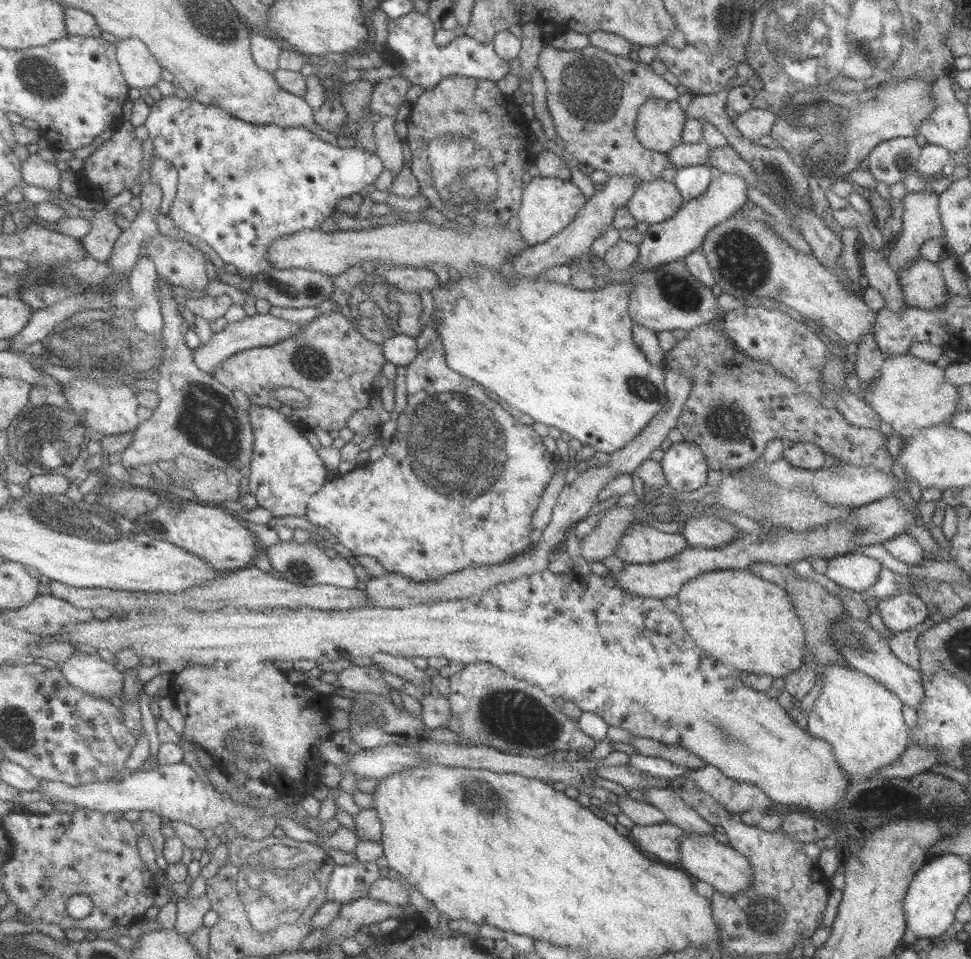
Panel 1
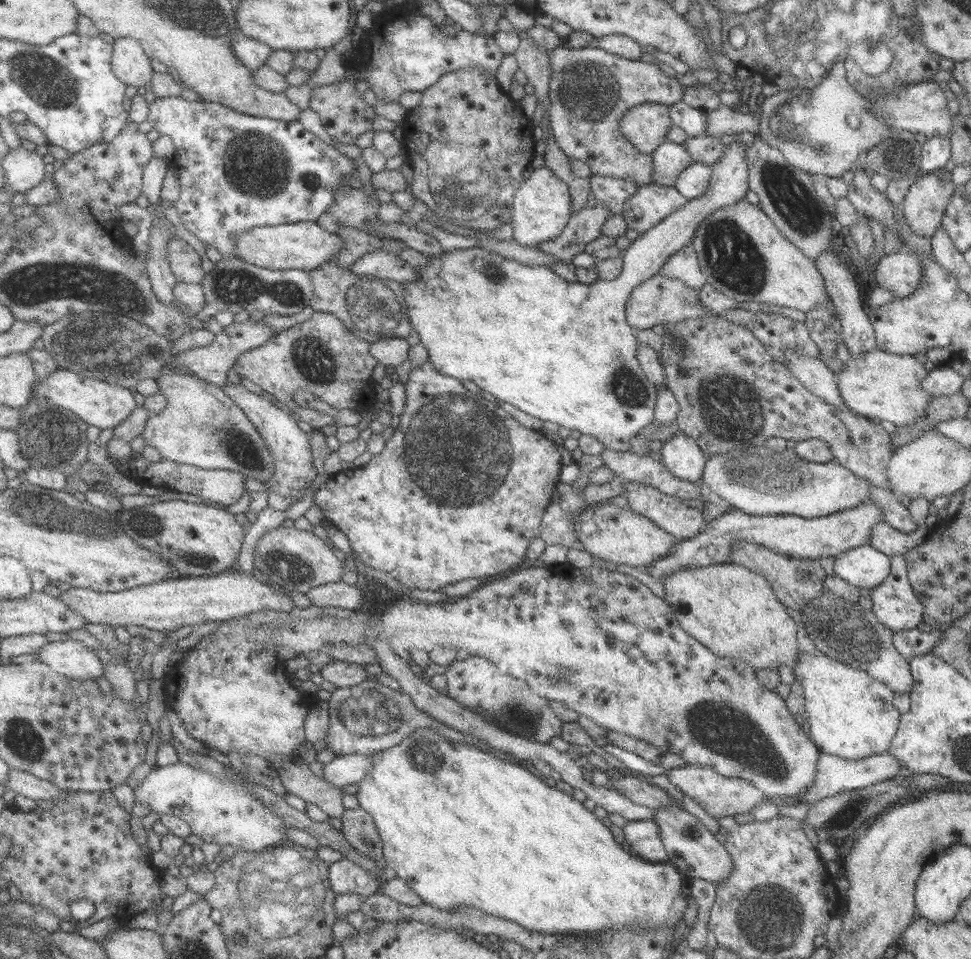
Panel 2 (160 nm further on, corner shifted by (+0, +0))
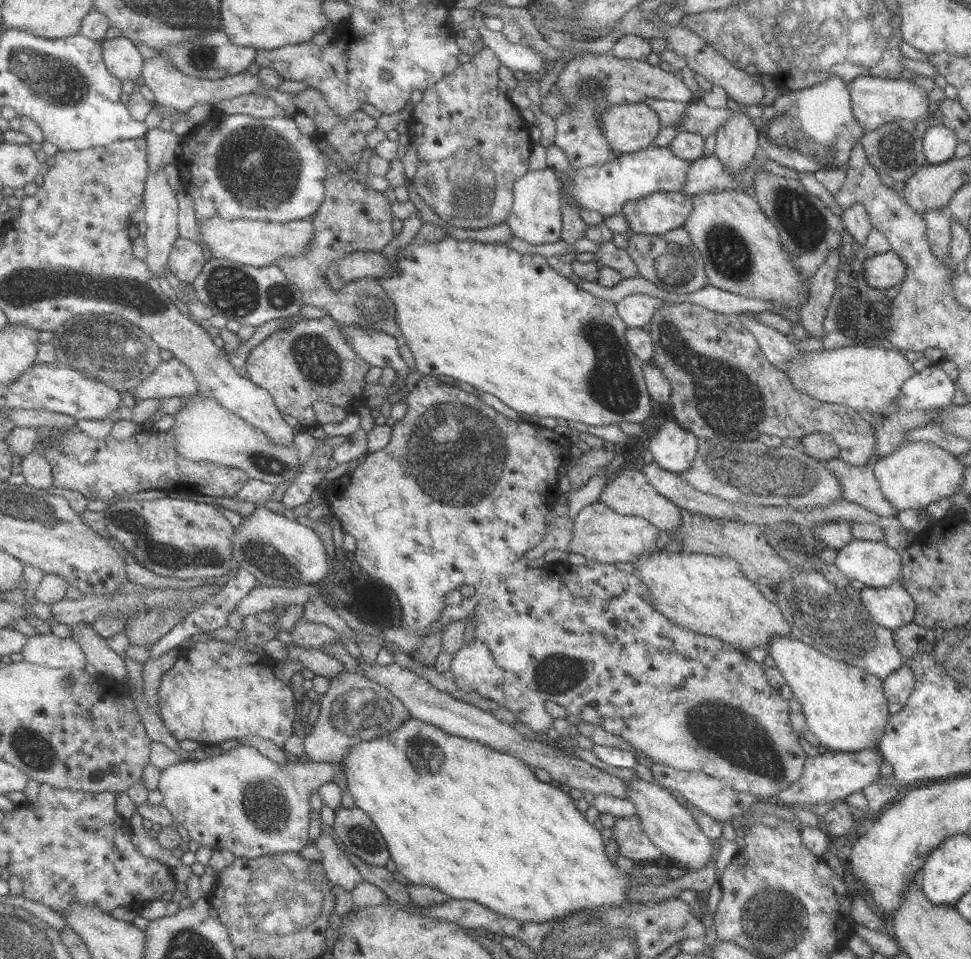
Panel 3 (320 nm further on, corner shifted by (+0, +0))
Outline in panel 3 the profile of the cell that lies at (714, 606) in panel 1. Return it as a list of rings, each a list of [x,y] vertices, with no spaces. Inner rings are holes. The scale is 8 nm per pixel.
[[[655,551],[653,554],[647,556],[637,556],[633,562],[630,562],[631,567],[634,567],[636,577],[645,585],[647,592],[650,594],[651,608],[654,608],[656,612],[659,612],[662,616],[665,616],[675,626],[679,628],[685,628],[685,630],[695,631],[697,634],[705,636],[714,636],[715,638],[722,640],[724,643],[730,644],[733,648],[740,650],[747,654],[747,652],[754,646],[765,645],[768,646],[768,640],[773,636],[784,636],[789,637],[790,631],[789,625],[783,619],[781,611],[775,603],[765,599],[759,591],[755,590],[755,587],[751,586],[751,581],[743,576],[743,573],[739,570],[738,564],[735,563],[731,558],[727,556],[712,556],[712,555],[701,555],[696,553],[675,553],[665,551]]]

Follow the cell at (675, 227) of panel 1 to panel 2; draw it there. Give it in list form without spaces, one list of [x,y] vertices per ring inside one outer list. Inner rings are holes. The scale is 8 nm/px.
[[[731,142],[725,146],[723,156],[711,165],[710,179],[708,187],[701,196],[689,199],[683,206],[668,214],[663,220],[660,220],[655,226],[649,228],[635,239],[623,250],[622,267],[620,273],[613,280],[595,279],[591,285],[580,284],[576,282],[566,282],[559,278],[555,272],[545,265],[527,266],[516,260],[509,260],[504,256],[496,255],[491,251],[485,250],[481,246],[474,246],[467,249],[453,249],[451,251],[442,251],[440,255],[430,255],[428,264],[414,267],[417,280],[405,282],[396,285],[397,297],[405,305],[406,315],[409,324],[417,332],[423,348],[427,350],[428,361],[434,366],[434,369],[443,376],[450,376],[457,380],[471,380],[480,389],[489,392],[498,401],[505,401],[512,404],[515,408],[522,410],[529,416],[534,416],[539,420],[548,420],[555,422],[559,426],[578,430],[580,434],[589,434],[594,436],[604,448],[616,451],[630,450],[630,441],[642,428],[654,420],[654,408],[656,401],[657,387],[653,386],[643,374],[640,364],[636,359],[638,346],[634,338],[634,329],[626,321],[624,313],[625,303],[629,294],[639,285],[657,274],[659,267],[666,261],[669,255],[679,250],[684,244],[690,243],[695,229],[702,223],[702,220],[718,208],[729,206],[736,203],[737,200],[745,198],[745,192],[748,189],[748,166],[745,161],[745,144],[741,142]]]

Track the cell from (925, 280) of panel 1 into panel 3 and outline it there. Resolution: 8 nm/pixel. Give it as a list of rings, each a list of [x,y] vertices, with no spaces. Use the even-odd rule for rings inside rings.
[[[892,250],[872,253],[862,262],[865,284],[872,289],[889,289],[901,285],[905,265]]]

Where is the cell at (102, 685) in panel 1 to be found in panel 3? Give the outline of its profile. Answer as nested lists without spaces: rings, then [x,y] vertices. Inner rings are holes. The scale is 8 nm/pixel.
[[[52,633],[29,636],[21,653],[25,661],[49,668],[83,669],[88,662],[86,652],[83,652],[83,647],[76,640],[71,637],[59,638]]]

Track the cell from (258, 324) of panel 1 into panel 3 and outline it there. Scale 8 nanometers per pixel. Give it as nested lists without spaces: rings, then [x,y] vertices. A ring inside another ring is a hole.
[[[168,356],[138,387],[126,392],[139,400],[189,397],[198,393],[198,380],[180,358]]]

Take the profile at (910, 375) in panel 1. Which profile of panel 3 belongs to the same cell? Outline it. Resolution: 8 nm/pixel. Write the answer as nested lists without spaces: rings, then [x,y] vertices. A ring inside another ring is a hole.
[[[843,346],[837,349],[805,351],[784,362],[782,371],[797,391],[823,402],[839,404],[871,414],[891,414],[892,404],[907,377],[914,372],[912,364],[895,348]]]

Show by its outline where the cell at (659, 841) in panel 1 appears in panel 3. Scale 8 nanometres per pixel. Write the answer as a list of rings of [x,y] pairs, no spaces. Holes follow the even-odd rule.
[[[634,814],[615,819],[610,829],[612,832],[610,838],[616,844],[618,858],[630,858],[636,863],[639,860],[651,861],[662,855],[642,832],[639,819]]]

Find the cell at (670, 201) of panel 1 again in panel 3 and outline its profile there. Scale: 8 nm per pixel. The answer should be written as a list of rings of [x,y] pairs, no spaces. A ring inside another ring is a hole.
[[[659,191],[626,201],[622,213],[633,233],[660,235],[681,227],[691,209],[687,194]]]

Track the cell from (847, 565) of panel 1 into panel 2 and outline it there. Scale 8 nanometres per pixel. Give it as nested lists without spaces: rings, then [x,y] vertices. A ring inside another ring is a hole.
[[[869,544],[834,557],[834,575],[857,588],[873,588],[889,574],[890,558]]]

